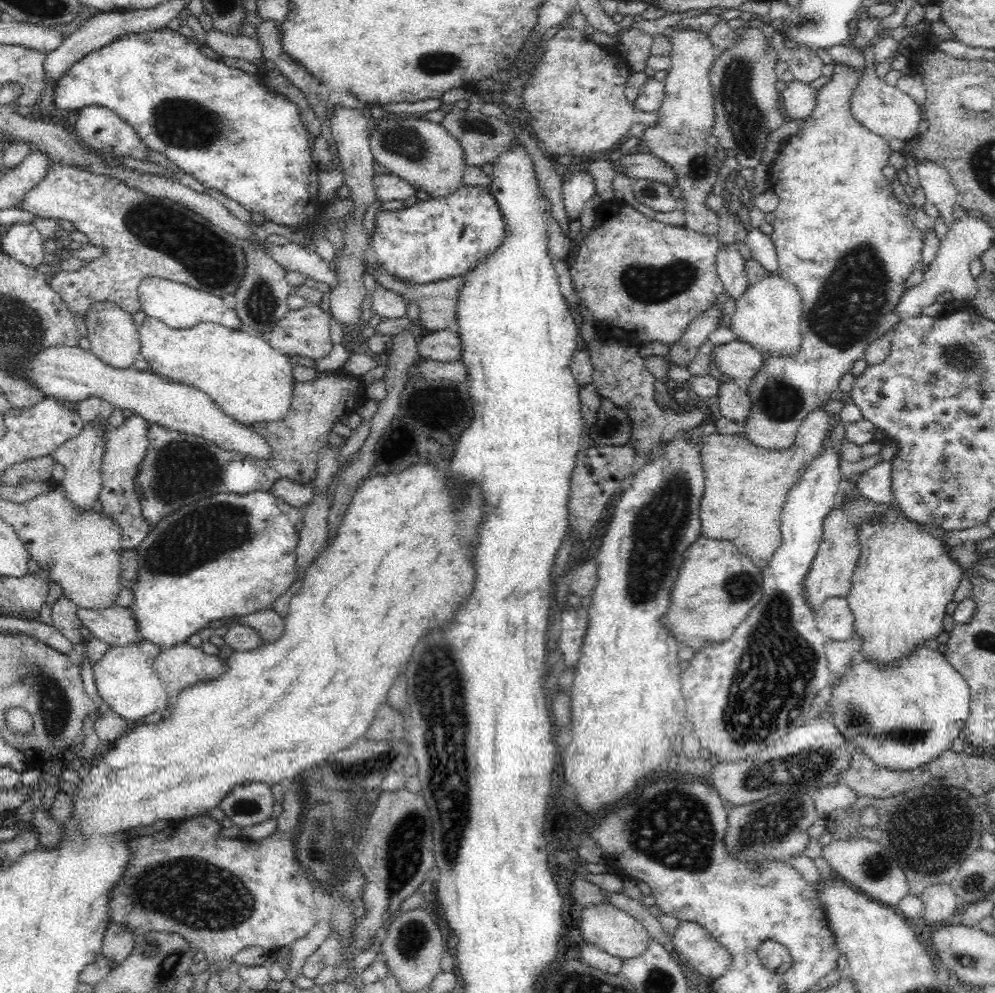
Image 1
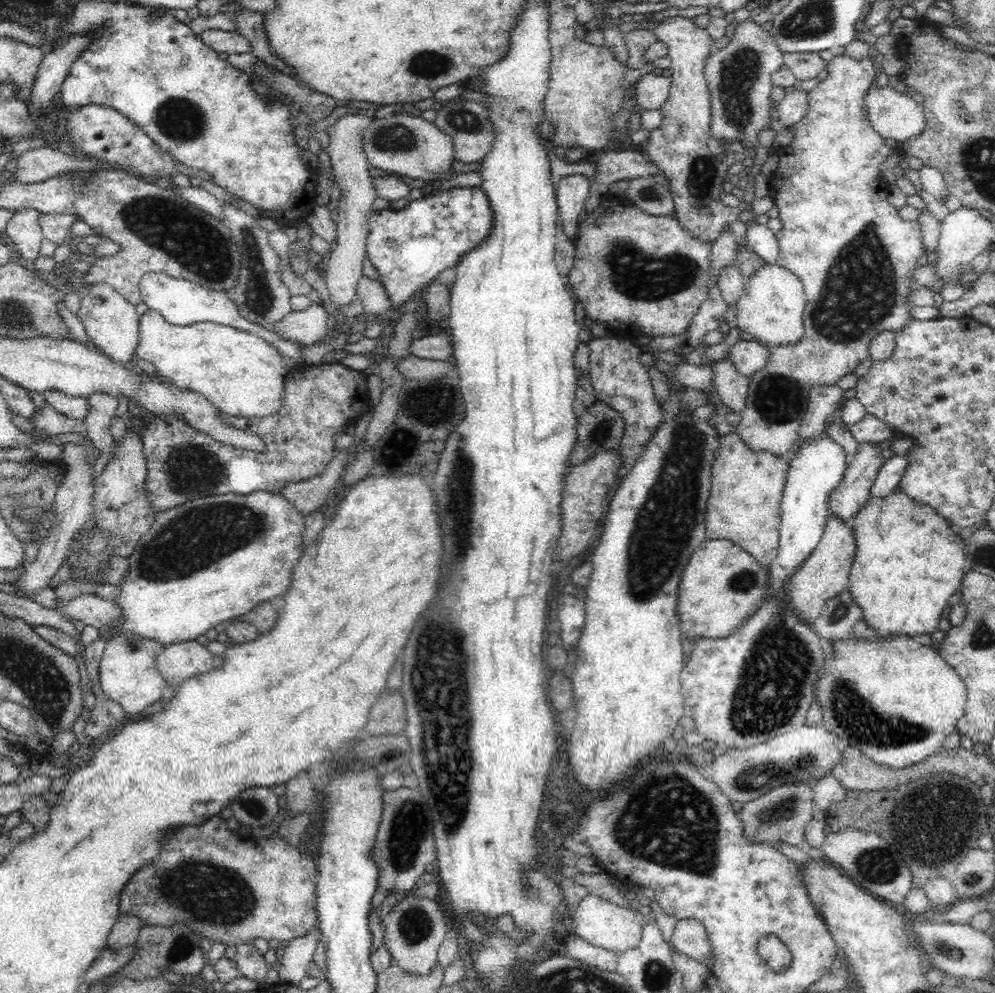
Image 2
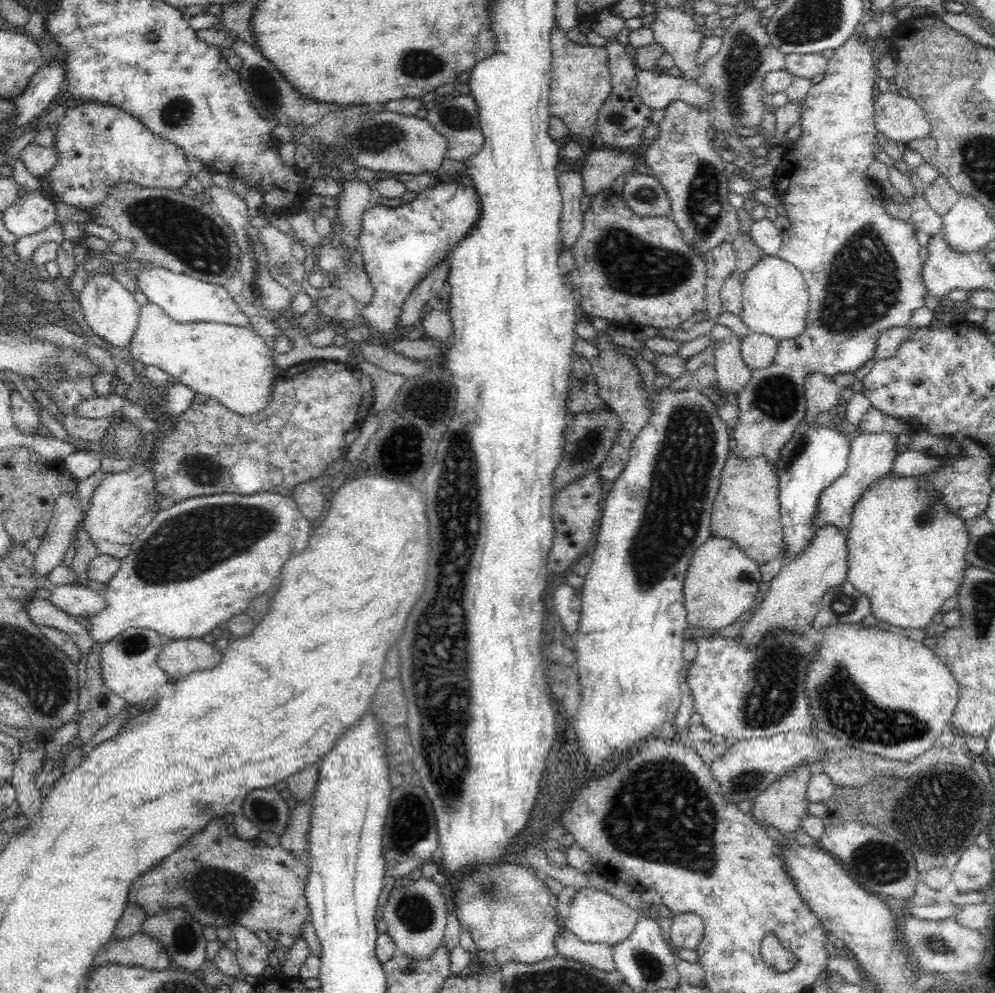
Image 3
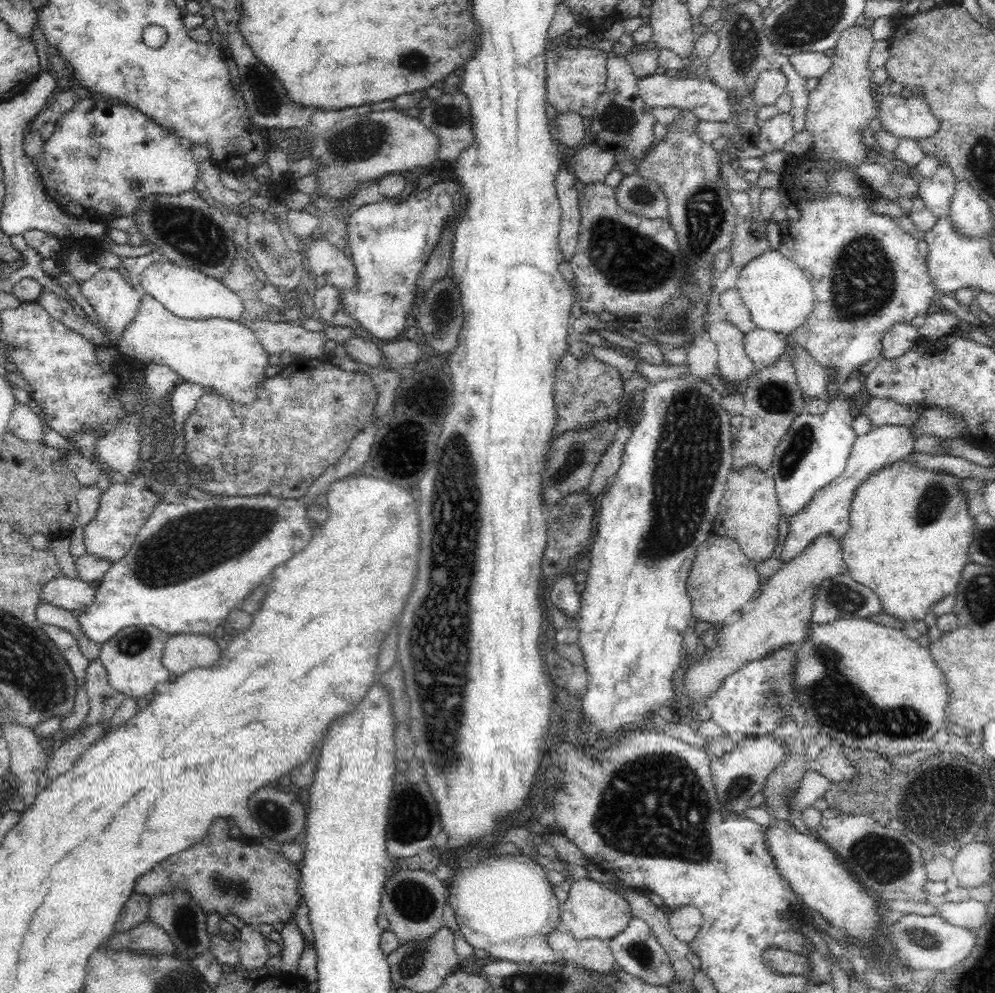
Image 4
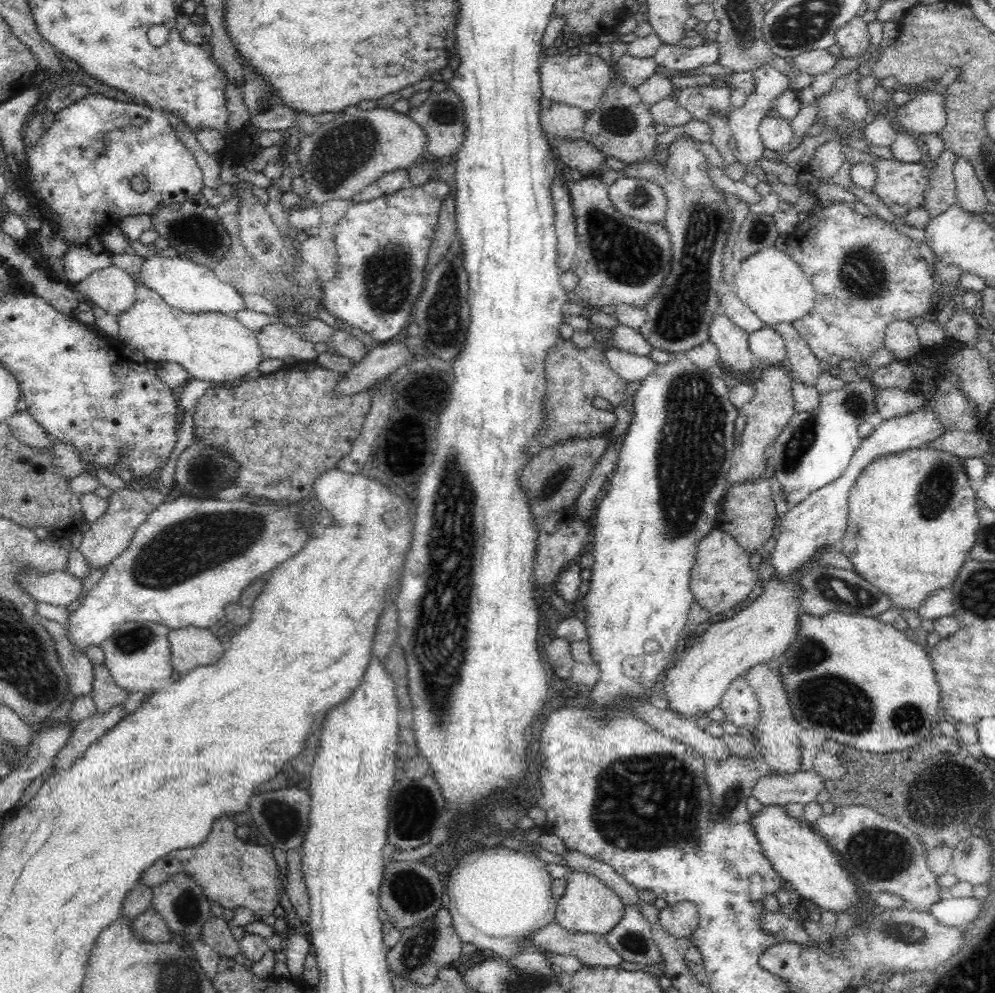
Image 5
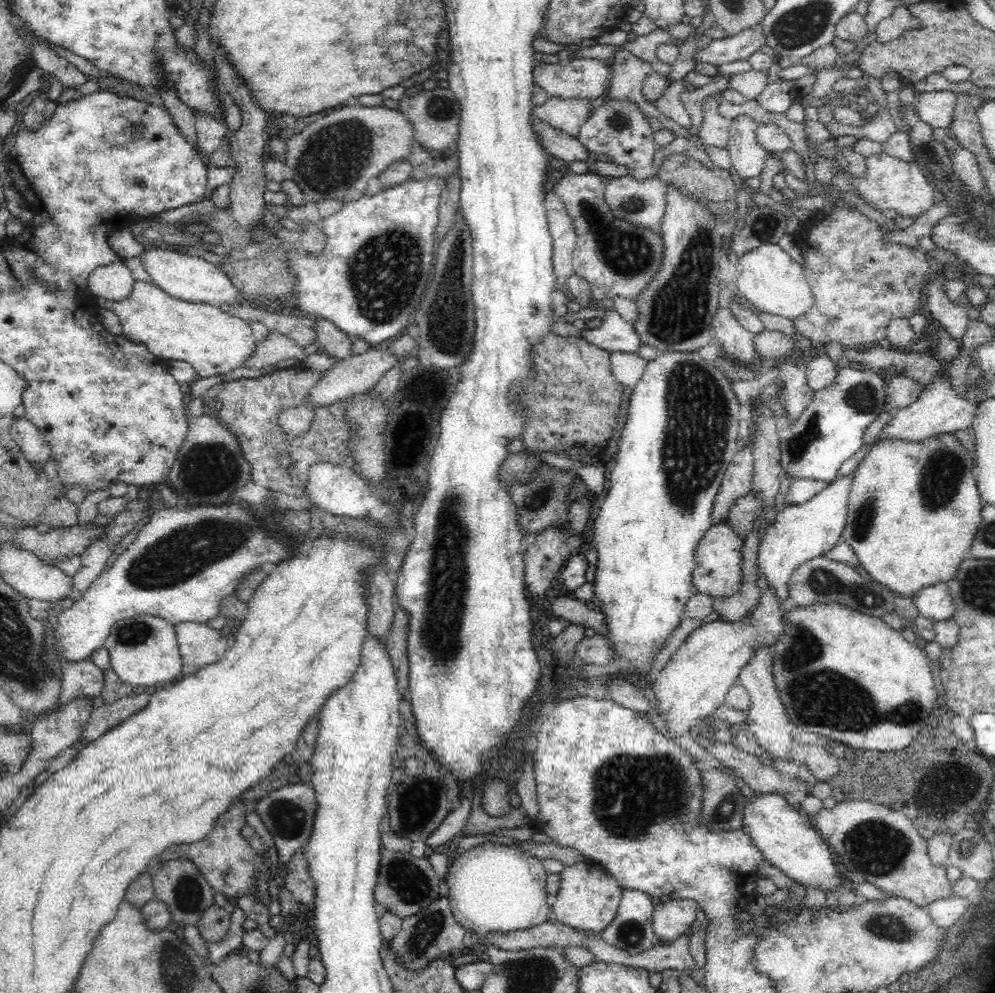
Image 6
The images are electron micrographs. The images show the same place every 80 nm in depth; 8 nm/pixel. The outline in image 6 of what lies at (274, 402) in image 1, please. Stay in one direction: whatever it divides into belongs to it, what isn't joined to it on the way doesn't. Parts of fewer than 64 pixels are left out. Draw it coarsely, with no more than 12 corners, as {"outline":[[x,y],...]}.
{"outline":[[135,281],[107,306],[122,337],[197,378],[246,366],[257,341],[218,306]]}

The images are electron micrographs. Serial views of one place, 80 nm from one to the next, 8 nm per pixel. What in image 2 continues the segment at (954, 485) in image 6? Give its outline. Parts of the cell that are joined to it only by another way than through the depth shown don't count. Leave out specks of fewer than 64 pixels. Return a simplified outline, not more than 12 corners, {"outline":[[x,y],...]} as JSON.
{"outline":[[900,489],[851,519],[872,638],[939,630],[968,558]]}

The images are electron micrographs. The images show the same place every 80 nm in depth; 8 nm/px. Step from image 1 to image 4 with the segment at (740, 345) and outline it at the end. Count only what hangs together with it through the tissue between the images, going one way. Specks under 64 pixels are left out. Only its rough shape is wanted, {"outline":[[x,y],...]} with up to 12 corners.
{"outline":[[772,331],[745,333],[743,349],[754,368],[774,364],[785,339]]}

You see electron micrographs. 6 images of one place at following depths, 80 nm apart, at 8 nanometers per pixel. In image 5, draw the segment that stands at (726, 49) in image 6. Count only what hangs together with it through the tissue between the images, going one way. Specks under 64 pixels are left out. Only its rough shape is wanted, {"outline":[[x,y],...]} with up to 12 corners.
{"outline":[[662,45],[656,65],[692,71],[718,61],[718,45],[675,48]]}

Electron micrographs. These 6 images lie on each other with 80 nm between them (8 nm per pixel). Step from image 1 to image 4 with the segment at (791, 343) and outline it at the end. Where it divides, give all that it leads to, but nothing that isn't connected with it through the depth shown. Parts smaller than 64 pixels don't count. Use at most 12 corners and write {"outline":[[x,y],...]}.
{"outline":[[770,249],[735,286],[754,328],[781,337],[812,310],[810,281]]}

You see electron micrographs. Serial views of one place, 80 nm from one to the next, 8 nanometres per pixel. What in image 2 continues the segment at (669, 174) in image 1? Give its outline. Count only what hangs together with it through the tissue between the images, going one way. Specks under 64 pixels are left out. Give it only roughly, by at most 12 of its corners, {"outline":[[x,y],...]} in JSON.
{"outline":[[638,151],[601,155],[584,213],[601,208],[616,180],[653,178],[661,170]]}

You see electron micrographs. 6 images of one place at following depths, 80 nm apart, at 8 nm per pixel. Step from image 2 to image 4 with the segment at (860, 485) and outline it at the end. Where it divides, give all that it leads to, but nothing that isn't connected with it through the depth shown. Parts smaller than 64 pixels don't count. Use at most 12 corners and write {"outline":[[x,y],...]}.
{"outline":[[872,428],[857,436],[844,473],[791,518],[780,560],[820,534],[849,530],[856,489],[904,461],[912,430]]}

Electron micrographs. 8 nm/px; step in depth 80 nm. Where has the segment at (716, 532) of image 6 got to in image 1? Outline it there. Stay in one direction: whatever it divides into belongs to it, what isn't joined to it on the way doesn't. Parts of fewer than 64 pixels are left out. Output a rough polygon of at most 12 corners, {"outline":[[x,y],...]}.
{"outline":[[726,540],[682,557],[660,625],[678,644],[727,641],[762,571]]}

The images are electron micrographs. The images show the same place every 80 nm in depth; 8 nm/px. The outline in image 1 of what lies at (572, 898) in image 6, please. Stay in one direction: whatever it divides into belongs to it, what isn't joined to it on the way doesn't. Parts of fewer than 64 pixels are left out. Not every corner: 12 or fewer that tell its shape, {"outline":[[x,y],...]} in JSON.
{"outline":[[611,904],[585,906],[584,941],[622,960],[644,956],[644,925]]}

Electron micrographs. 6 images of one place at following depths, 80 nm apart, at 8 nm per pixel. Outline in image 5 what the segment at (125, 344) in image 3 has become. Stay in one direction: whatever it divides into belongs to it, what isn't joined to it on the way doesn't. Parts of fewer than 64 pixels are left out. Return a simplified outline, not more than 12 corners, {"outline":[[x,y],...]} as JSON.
{"outline":[[110,265],[73,288],[118,320],[136,302],[136,283]]}

